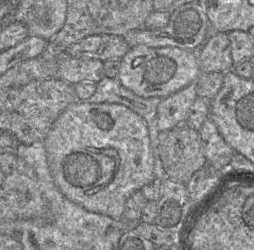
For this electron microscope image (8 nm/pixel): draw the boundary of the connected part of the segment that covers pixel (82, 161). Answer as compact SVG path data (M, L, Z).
M77 100L54 121L43 143L48 168L58 190L85 210L115 220L123 219L125 204L131 195L155 177L147 124L140 115L125 105Z

